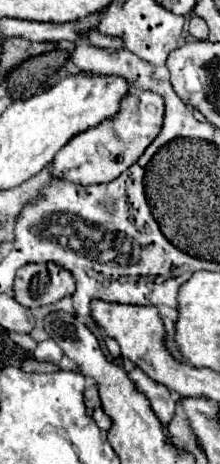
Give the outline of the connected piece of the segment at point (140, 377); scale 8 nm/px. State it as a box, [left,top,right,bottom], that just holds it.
[128,368,178,428]

